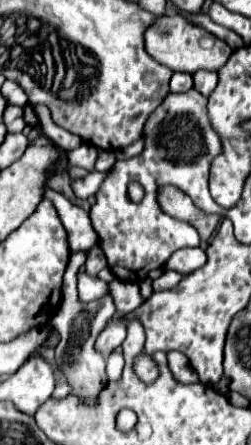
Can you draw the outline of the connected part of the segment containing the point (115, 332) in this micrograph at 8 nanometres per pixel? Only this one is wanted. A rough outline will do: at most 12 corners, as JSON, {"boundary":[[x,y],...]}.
{"boundary":[[115,315],[97,337],[97,351],[111,353],[125,341],[127,319]]}

